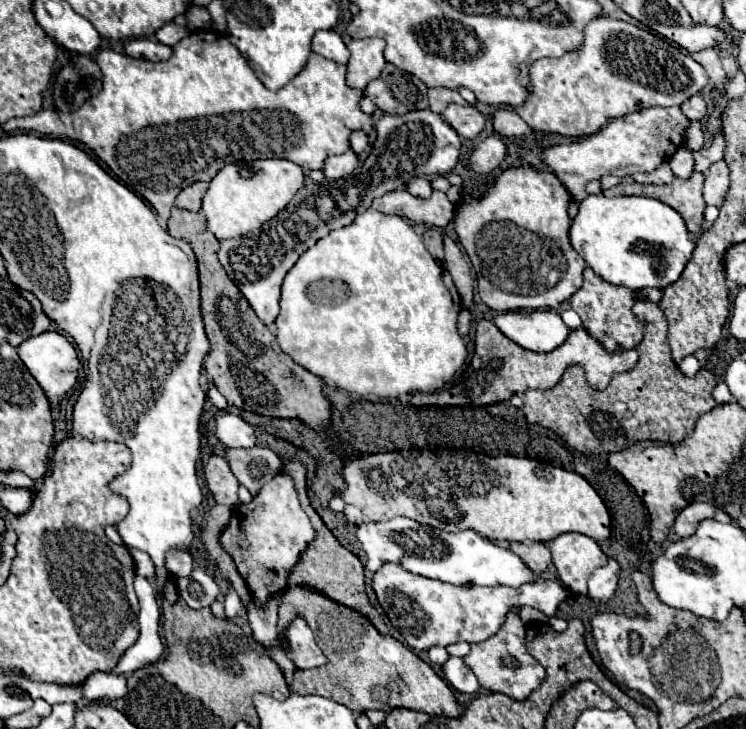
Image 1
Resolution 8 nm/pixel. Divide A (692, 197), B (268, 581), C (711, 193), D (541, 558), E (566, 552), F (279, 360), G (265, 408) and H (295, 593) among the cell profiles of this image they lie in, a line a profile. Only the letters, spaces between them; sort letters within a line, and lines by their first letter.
A
B
C
D
E
F G
H

